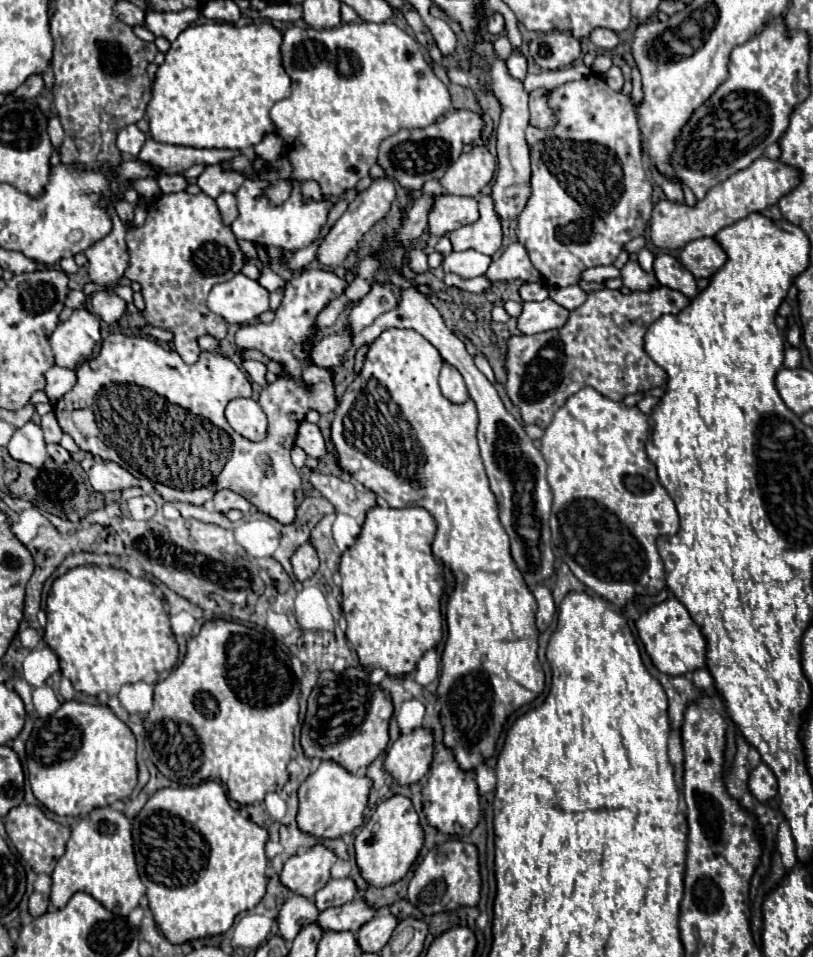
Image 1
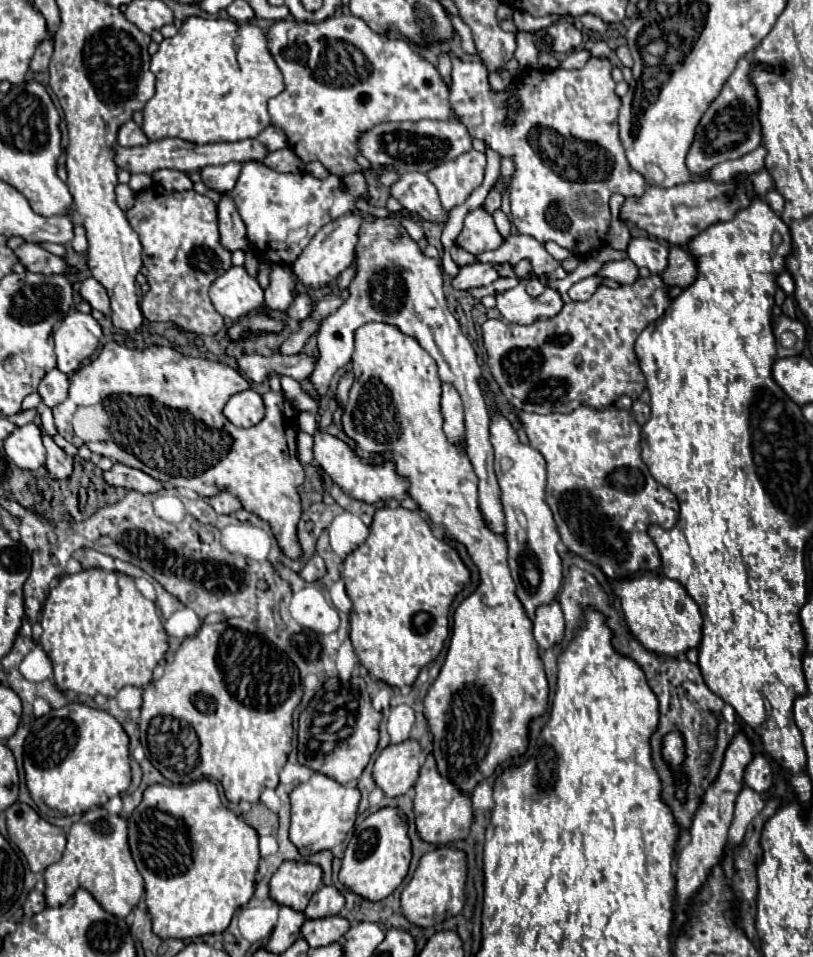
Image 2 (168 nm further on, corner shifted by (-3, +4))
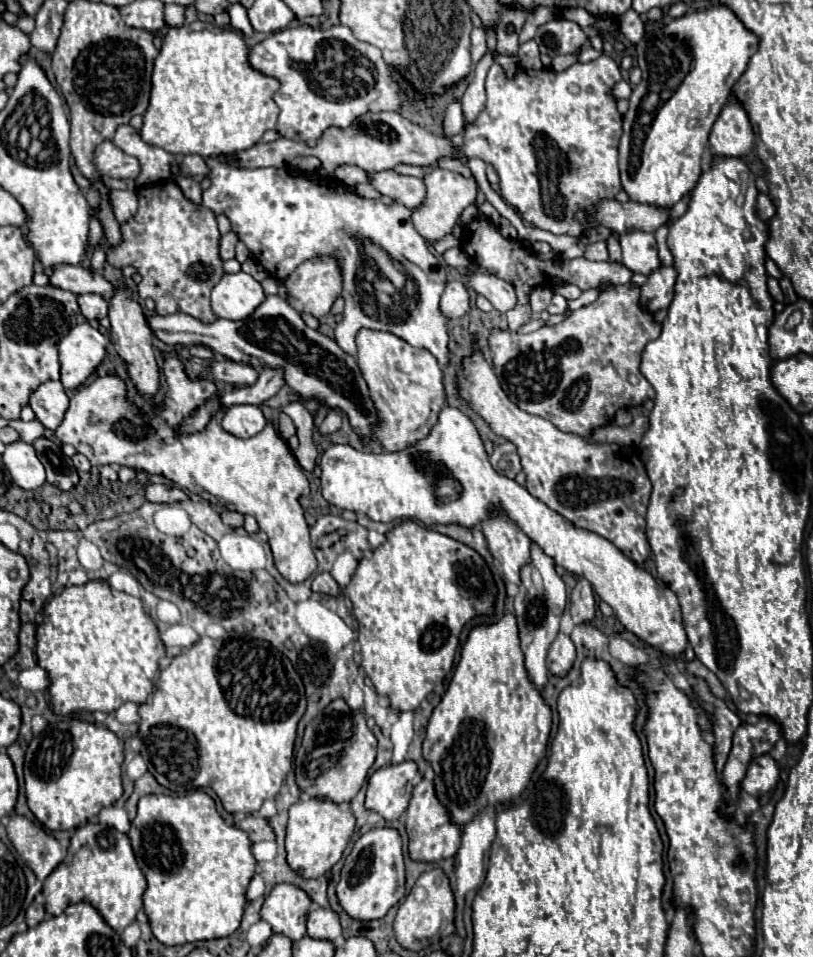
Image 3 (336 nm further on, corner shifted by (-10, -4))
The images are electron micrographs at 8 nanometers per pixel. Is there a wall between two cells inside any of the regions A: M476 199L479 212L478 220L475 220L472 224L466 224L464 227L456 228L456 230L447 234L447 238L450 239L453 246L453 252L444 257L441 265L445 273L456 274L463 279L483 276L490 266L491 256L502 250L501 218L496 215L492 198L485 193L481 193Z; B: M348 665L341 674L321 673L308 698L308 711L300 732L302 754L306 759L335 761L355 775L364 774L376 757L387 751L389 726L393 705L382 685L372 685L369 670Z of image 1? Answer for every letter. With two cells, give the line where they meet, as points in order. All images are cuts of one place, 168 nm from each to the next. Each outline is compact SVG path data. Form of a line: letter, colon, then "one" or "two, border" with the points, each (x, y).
A: two, border (453, 251), (472, 249), (486, 253), (490, 257)
B: one

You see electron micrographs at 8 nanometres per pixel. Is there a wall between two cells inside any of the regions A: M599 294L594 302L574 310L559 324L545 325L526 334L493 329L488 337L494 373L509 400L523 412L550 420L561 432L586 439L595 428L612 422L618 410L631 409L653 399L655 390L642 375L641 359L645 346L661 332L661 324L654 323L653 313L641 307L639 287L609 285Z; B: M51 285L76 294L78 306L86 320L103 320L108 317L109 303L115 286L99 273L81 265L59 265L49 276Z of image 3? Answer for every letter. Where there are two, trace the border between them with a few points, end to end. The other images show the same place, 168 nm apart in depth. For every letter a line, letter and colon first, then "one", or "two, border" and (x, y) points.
A: one
B: two, border (76, 296), (82, 293), (93, 293), (99, 295), (108, 303)

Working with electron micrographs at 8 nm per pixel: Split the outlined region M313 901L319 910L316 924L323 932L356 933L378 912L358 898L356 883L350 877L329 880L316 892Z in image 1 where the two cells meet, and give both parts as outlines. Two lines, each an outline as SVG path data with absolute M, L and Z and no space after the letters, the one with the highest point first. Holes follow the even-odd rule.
M350 877L341 879L331 879L314 896L314 905L317 910L322 911L325 908L343 906L348 902L355 901L358 898L356 883Z
M356 898L355 901L343 904L343 906L319 911L316 924L323 932L356 933L364 924L368 923L368 920L374 918L377 912L374 906L367 904L367 901Z

